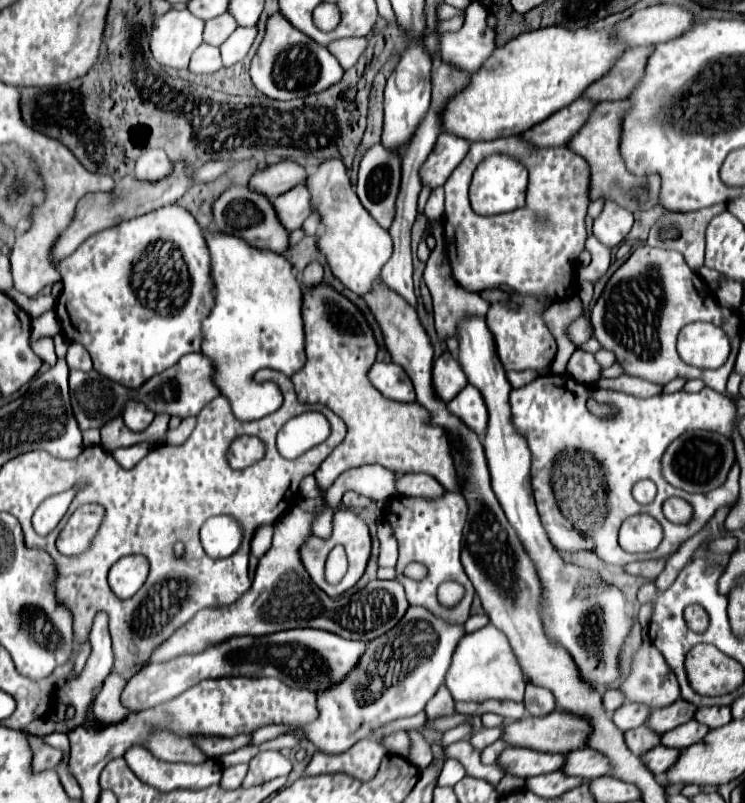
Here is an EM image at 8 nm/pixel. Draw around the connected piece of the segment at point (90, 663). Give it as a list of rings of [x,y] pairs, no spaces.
[[[97,611],[89,639],[91,639],[91,655],[87,659],[83,673],[75,681],[65,683],[63,687],[57,689],[57,701],[73,705],[77,709],[75,719],[59,727],[59,731],[65,731],[65,733],[67,733],[67,727],[73,729],[77,725],[83,725],[85,707],[89,707],[89,701],[93,699],[99,685],[105,681],[105,677],[109,675],[113,667],[113,649],[111,649],[105,611]]]

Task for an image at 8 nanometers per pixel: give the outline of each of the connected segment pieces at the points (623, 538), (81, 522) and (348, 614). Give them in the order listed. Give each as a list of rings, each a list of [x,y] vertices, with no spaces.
[[[649,515],[629,517],[619,530],[619,545],[629,553],[653,551],[661,543],[661,525]]]
[[[81,505],[63,527],[57,549],[63,555],[79,555],[91,543],[91,537],[97,533],[103,519],[103,507],[99,505]]]
[[[293,507],[275,523],[275,535],[271,549],[259,559],[257,575],[251,589],[235,603],[223,605],[221,609],[199,611],[179,633],[173,633],[167,641],[159,645],[147,659],[147,665],[165,663],[181,655],[193,655],[209,645],[223,643],[239,635],[271,635],[283,629],[295,627],[315,627],[337,633],[345,639],[371,641],[389,629],[393,629],[405,615],[409,603],[405,599],[403,587],[397,581],[369,581],[367,587],[345,599],[331,599],[317,585],[313,585],[305,565],[301,561],[301,547],[311,535],[311,525],[317,513]]]

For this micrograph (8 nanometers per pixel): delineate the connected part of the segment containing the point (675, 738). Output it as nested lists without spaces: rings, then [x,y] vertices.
[[[695,719],[667,731],[661,735],[661,745],[665,747],[673,747],[673,749],[685,749],[697,741],[701,741],[705,737],[705,733],[709,731],[707,725],[701,725],[697,723]]]

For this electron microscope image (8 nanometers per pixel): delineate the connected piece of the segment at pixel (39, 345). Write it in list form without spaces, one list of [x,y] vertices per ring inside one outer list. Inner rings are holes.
[[[41,337],[37,339],[33,345],[33,351],[51,367],[57,363],[57,355],[55,355],[55,347],[53,347],[53,337]]]

